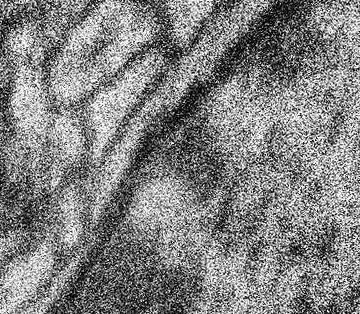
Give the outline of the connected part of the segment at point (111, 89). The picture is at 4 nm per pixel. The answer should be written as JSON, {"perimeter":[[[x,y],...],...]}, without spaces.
{"perimeter":[[[158,50],[150,51],[139,60],[127,62],[115,78],[111,78],[91,98],[85,101],[83,105],[83,119],[87,126],[87,150],[88,159],[93,162],[99,162],[107,154],[107,150],[113,149],[115,142],[121,137],[121,131],[128,125],[131,114],[139,106],[139,102],[145,101],[152,93],[153,89],[158,87],[161,82],[161,76],[165,73],[167,67],[167,56]]]}

